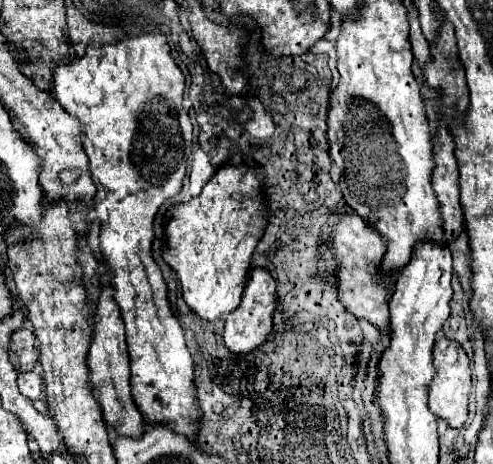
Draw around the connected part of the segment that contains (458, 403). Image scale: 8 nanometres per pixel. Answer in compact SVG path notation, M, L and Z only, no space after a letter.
M437 338L433 344L435 376L429 384L429 410L447 420L451 428L461 428L469 416L469 394L471 394L471 360L463 346L451 338Z

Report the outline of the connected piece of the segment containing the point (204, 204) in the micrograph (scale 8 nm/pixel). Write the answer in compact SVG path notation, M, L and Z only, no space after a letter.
M227 164L207 182L199 200L173 206L171 212L173 218L167 224L169 248L163 260L177 272L187 306L199 318L213 322L235 310L241 302L251 254L267 222L263 188L253 168L245 164Z

